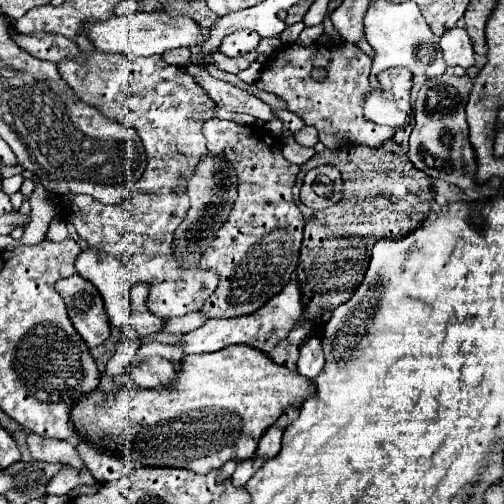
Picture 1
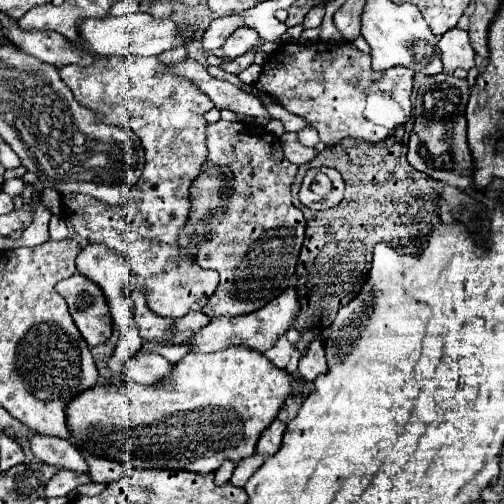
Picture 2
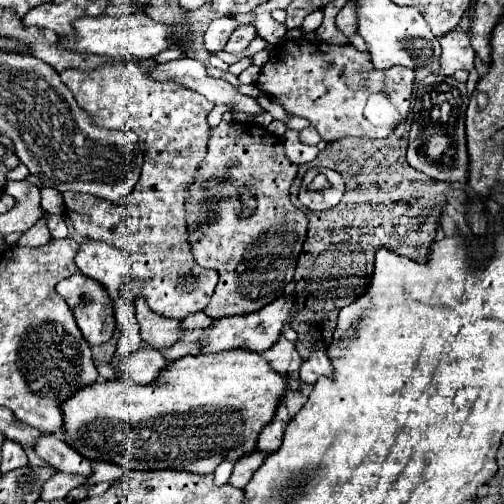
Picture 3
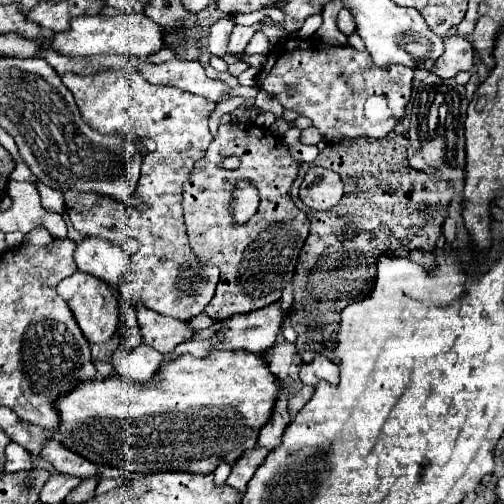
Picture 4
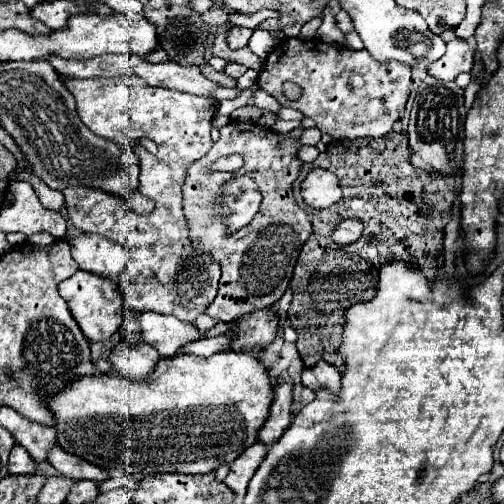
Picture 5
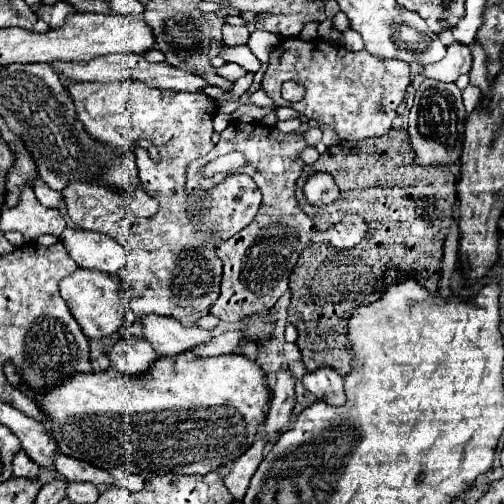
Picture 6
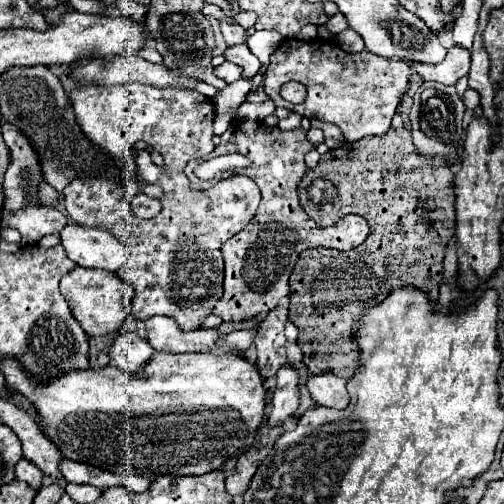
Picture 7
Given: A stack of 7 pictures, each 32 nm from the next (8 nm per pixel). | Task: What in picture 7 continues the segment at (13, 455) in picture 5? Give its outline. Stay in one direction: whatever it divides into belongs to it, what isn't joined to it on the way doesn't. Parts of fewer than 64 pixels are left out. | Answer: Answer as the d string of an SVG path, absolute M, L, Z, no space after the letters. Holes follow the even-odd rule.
M24 456L16 462L16 478L24 480L28 486L32 486L36 490L42 486L42 470L36 464L32 464L30 460L26 460Z

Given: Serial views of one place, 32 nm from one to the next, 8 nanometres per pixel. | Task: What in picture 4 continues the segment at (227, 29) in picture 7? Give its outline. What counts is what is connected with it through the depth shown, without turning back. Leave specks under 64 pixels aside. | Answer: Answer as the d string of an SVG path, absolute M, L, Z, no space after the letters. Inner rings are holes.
M236 26L230 34L230 42L228 42L228 52L230 54L242 54L244 48L248 46L248 42L252 40L256 28L254 26Z

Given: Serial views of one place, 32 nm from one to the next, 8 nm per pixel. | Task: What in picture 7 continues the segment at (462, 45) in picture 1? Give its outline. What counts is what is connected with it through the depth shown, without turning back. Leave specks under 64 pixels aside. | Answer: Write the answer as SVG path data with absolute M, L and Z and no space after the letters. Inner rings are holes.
M452 46L446 58L438 64L416 64L418 74L424 80L434 80L442 84L456 84L460 76L468 74L470 68L470 50L462 46Z

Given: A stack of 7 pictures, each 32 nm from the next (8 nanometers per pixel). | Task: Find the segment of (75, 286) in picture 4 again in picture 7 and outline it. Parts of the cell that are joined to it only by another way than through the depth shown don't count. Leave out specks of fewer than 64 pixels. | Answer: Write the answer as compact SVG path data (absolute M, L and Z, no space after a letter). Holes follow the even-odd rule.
M76 266L60 280L60 294L70 304L74 318L78 320L78 324L84 328L88 336L104 336L120 330L126 316L130 314L132 286L112 272L88 270L88 268Z

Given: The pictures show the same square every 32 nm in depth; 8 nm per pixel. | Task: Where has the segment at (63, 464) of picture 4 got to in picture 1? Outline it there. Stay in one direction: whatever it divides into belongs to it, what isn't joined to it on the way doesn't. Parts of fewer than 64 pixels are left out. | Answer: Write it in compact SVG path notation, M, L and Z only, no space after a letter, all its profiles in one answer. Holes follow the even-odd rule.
M34 432L26 434L26 446L34 460L42 462L60 462L68 464L72 468L82 468L84 462L80 460L76 448L64 440L48 440L42 436L36 436Z

